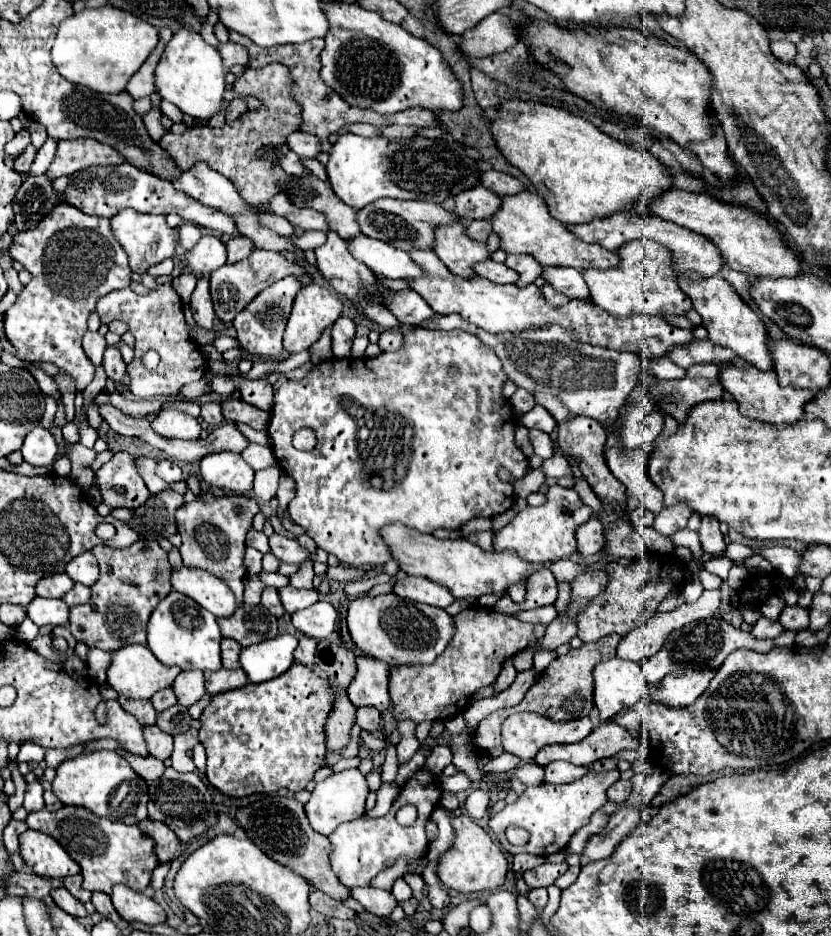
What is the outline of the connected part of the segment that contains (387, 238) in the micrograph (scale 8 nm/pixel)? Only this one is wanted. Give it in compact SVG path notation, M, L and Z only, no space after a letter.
M380 198L380 200L360 208L356 214L356 222L358 222L362 234L382 240L382 242L390 242L392 246L402 248L406 252L412 248L424 248L424 250L432 248L434 226L448 224L456 218L458 216L454 212L448 212L440 204L420 202L420 200L394 200L394 198Z

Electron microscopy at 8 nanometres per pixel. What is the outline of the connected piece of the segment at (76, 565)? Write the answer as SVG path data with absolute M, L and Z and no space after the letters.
M86 552L86 554L80 554L80 556L72 558L66 566L66 574L74 582L80 582L84 586L92 586L98 578L98 562L96 562L94 554Z

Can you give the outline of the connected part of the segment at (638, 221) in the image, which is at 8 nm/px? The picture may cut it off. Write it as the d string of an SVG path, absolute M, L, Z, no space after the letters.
M618 212L618 214L606 216L606 218L594 218L586 224L578 224L578 226L566 224L566 228L572 234L576 234L580 240L590 242L590 244L600 244L602 248L608 248L608 250L618 250L624 242L636 240L636 238L652 238L672 252L674 268L678 274L698 272L700 276L712 276L712 274L718 274L724 264L720 254L716 254L716 248L712 246L712 242L708 242L704 236L690 232L686 228L680 228L674 222L660 220L656 216L638 216L638 214L620 214Z

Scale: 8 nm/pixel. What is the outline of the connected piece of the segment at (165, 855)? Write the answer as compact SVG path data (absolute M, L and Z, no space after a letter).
M146 818L138 826L140 826L140 830L144 830L146 834L150 834L154 838L156 854L158 854L160 862L174 860L176 856L182 854L182 842L168 826L164 826L164 822L156 822L156 820Z

